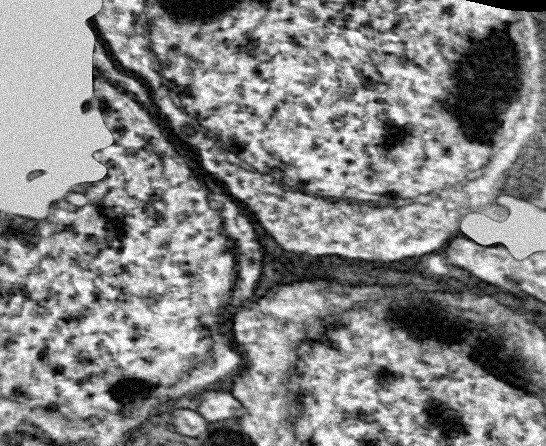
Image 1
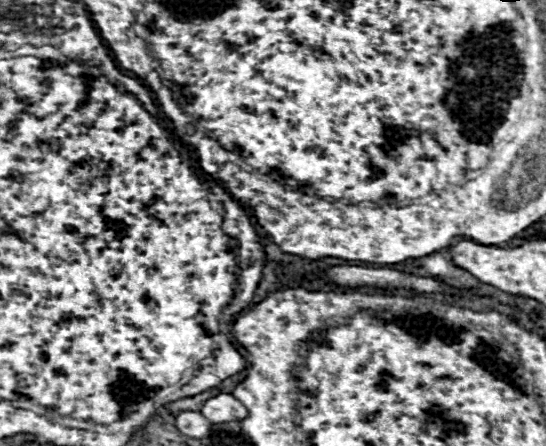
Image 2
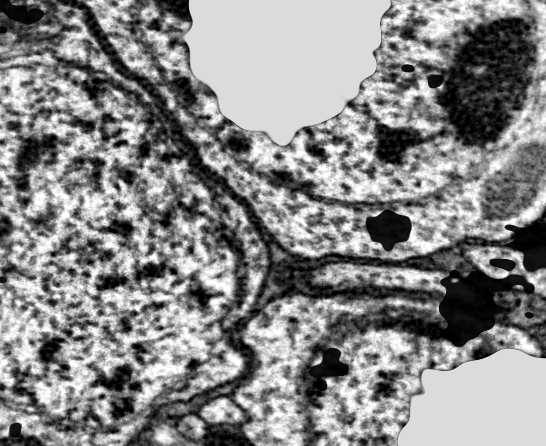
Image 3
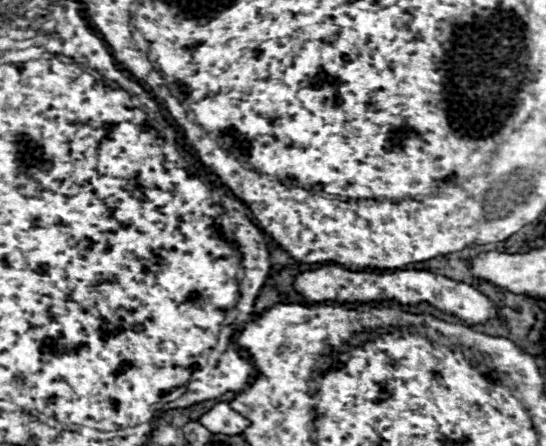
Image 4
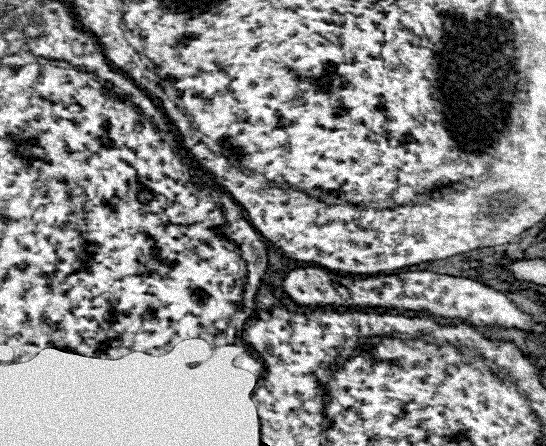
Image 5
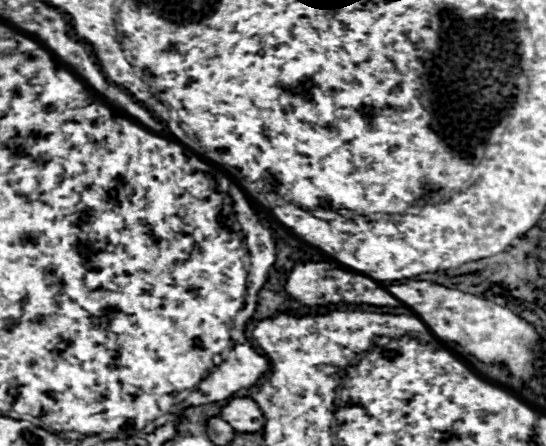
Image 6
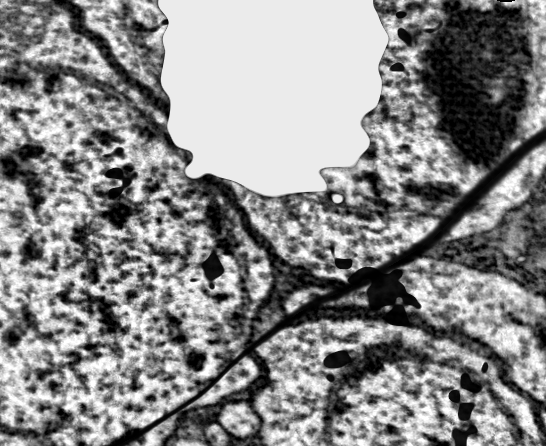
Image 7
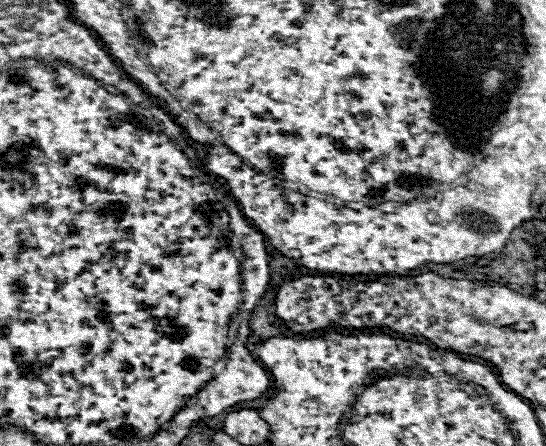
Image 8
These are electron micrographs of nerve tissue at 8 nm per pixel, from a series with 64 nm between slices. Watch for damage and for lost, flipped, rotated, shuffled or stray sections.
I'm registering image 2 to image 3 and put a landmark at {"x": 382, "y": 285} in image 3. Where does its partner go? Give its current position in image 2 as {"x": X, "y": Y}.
{"x": 375, "y": 291}

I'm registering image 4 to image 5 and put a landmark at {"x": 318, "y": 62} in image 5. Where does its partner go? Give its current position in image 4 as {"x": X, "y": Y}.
{"x": 314, "y": 61}

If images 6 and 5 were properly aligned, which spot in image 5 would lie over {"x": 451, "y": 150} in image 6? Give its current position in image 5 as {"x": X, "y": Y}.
{"x": 460, "y": 148}

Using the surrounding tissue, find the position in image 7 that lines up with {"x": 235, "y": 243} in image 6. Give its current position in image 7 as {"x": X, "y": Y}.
{"x": 232, "y": 261}

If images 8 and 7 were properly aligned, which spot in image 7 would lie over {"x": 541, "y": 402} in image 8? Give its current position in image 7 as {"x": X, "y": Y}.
{"x": 538, "y": 401}

